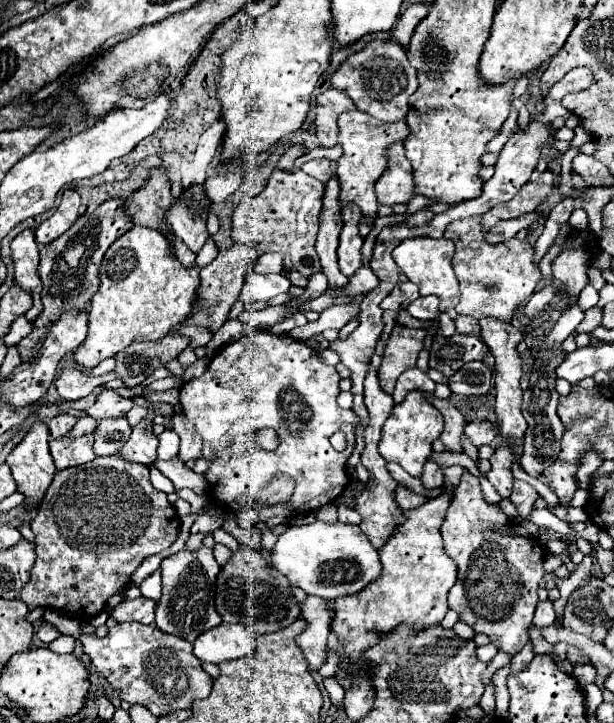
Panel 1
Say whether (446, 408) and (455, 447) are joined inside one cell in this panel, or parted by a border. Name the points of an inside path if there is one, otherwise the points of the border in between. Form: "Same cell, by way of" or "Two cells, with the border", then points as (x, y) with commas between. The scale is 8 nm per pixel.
Same cell, by way of (454, 428)

